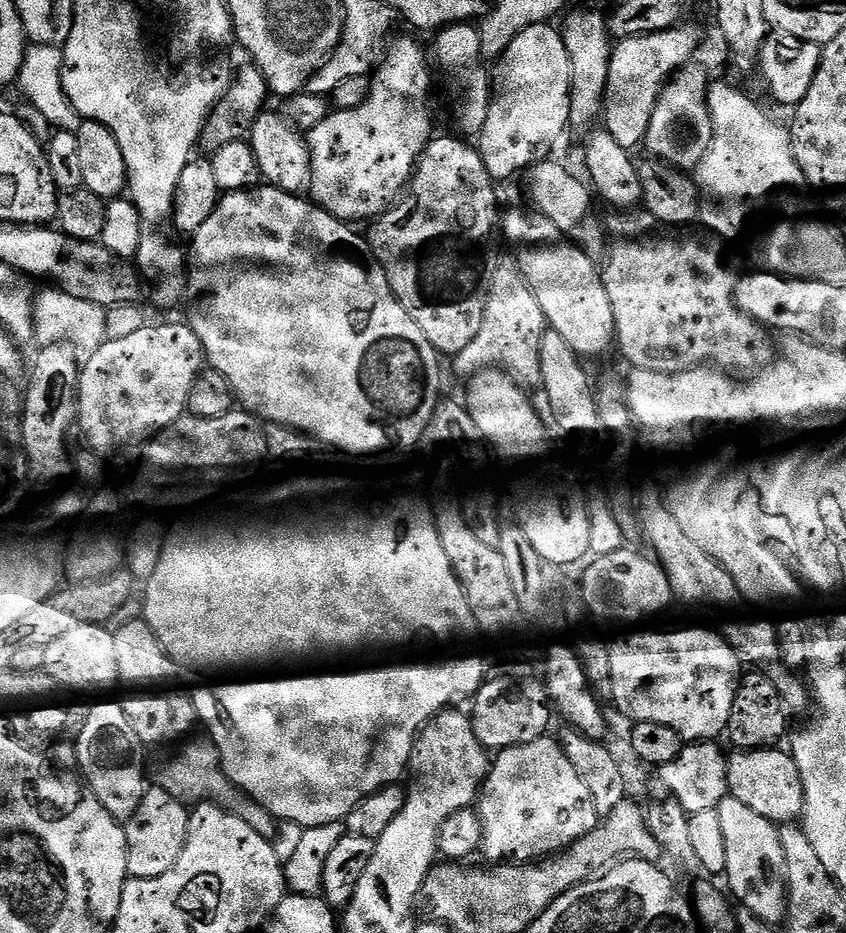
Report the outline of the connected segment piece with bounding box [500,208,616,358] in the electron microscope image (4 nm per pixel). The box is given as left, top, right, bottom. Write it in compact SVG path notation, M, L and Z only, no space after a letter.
M514 208L508 212L506 210L501 217L502 236L504 232L510 243L520 247L514 257L515 267L538 300L547 327L562 334L577 356L587 358L602 355L608 347L613 347L616 327L614 310L606 295L604 278L597 261L564 236L562 230L558 230L558 226L544 215L529 212Z

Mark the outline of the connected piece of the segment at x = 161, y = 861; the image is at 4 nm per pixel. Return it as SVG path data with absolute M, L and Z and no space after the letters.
M152 786L145 791L138 810L134 810L134 814L124 824L126 846L128 847L126 862L128 863L128 875L131 879L158 878L162 874L166 874L166 870L170 870L170 866L174 866L174 862L178 862L178 854L182 854L182 846L186 846L189 815L189 809L182 802L170 798L170 794L166 794L166 790L162 790L158 786Z

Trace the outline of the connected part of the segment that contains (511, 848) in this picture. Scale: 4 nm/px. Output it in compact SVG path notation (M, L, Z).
M545 738L538 742L530 742L526 746L514 746L506 751L499 753L491 761L488 769L488 777L484 779L484 787L480 789L478 797L478 815L482 822L482 834L484 835L484 843L482 845L482 856L488 862L511 862L513 864L530 864L547 860L550 856L557 856L560 852L566 852L572 847L574 842L578 842L582 838L586 838L586 834L590 834L598 827L598 817L594 810L594 798L590 798L590 790L586 790L582 778L578 778L578 773L574 771L574 766L570 766L570 760L566 758L563 747L559 743L556 744L552 738Z

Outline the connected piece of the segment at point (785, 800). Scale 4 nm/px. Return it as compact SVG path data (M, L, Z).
M779 747L733 751L728 756L728 795L738 798L754 814L762 814L771 824L792 826L803 817L806 794L791 751L780 751Z

